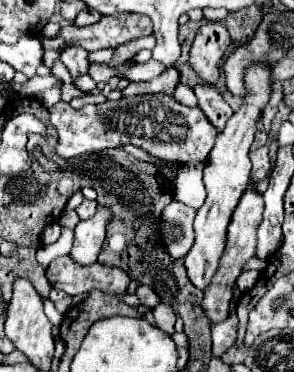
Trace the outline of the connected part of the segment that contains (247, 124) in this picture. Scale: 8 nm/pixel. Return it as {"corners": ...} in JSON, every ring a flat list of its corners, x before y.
{"corners":[[253,66,249,68,249,72,245,74,245,84,249,94,243,98,243,106,229,118,227,126,223,132,219,132,217,142,205,162,205,174,203,174,203,182,207,188,207,200,205,204,197,210,195,216,195,244,189,250,189,254,185,256,185,268,187,268,187,276,189,280,205,290,213,276,217,274,219,262,221,262,221,254,225,252,225,244,227,244,227,226,231,222,233,210,239,204,241,194,245,192,247,184,249,184,249,172,251,172,251,160,249,160,249,148,253,144,253,136,255,136,255,122,261,114,261,110,265,108,269,96,271,96,271,80,269,80,269,70,265,66]]}

